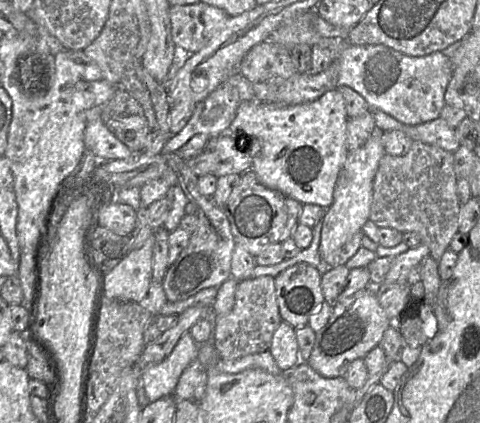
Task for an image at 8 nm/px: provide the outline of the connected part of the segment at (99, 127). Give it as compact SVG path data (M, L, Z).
M101 106L85 110L86 128L84 143L100 160L125 159L137 156L143 151L135 151L123 143L108 127L102 118Z

